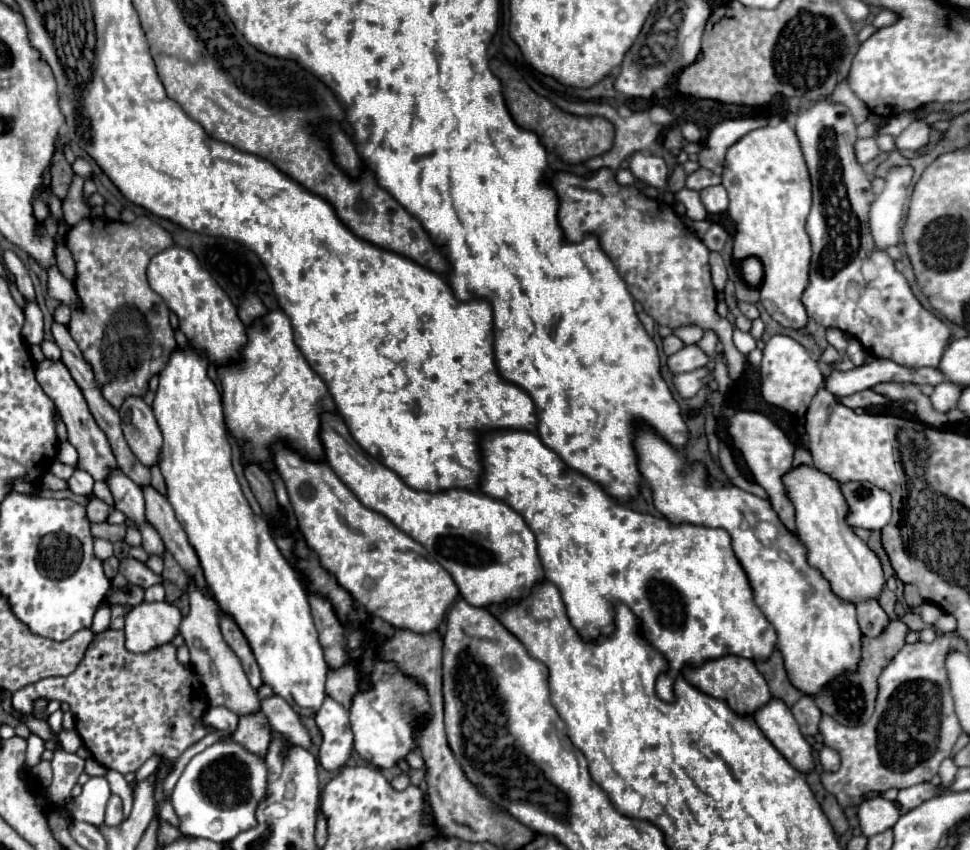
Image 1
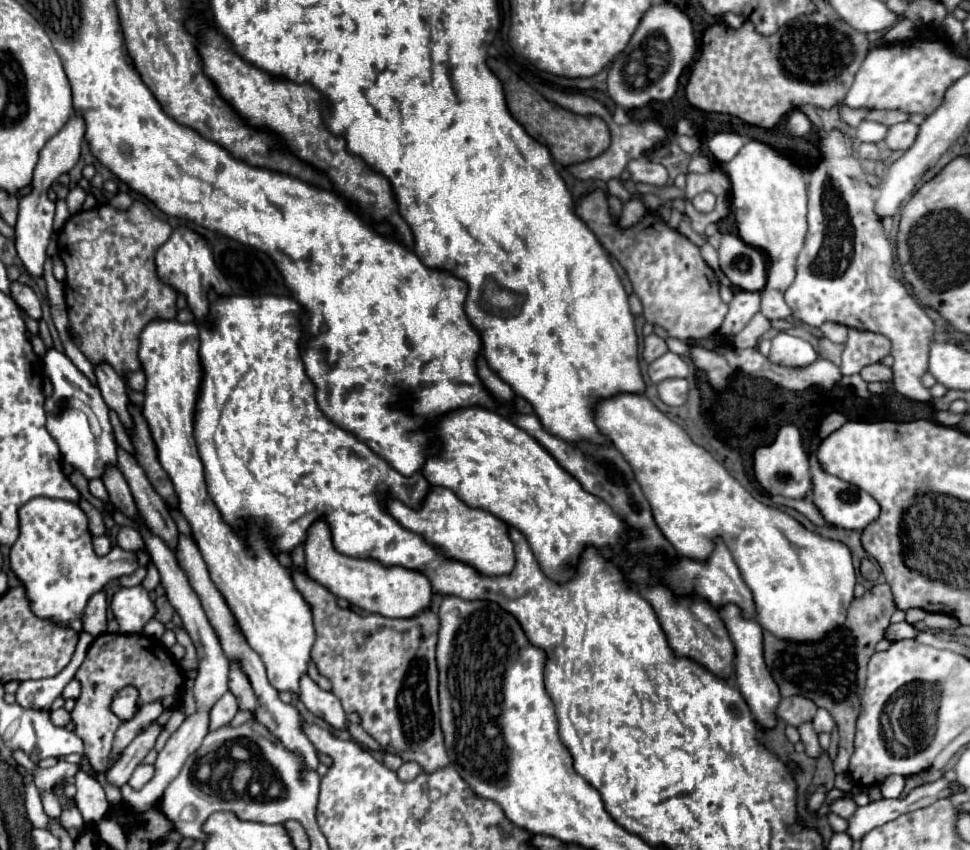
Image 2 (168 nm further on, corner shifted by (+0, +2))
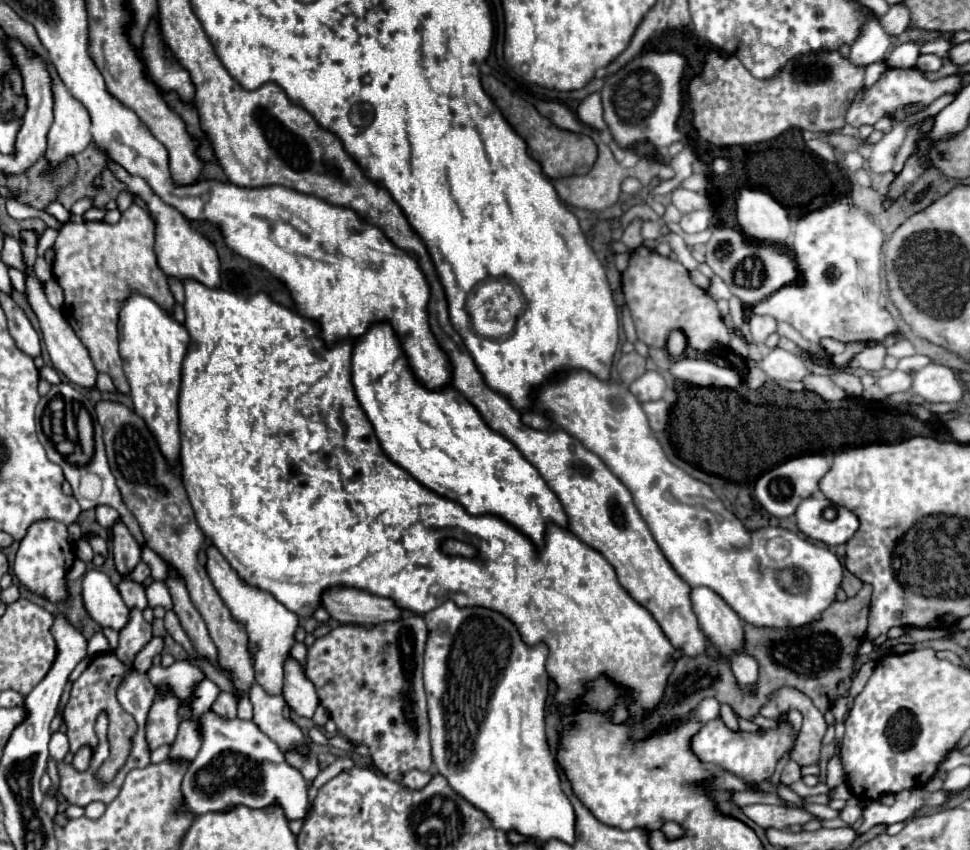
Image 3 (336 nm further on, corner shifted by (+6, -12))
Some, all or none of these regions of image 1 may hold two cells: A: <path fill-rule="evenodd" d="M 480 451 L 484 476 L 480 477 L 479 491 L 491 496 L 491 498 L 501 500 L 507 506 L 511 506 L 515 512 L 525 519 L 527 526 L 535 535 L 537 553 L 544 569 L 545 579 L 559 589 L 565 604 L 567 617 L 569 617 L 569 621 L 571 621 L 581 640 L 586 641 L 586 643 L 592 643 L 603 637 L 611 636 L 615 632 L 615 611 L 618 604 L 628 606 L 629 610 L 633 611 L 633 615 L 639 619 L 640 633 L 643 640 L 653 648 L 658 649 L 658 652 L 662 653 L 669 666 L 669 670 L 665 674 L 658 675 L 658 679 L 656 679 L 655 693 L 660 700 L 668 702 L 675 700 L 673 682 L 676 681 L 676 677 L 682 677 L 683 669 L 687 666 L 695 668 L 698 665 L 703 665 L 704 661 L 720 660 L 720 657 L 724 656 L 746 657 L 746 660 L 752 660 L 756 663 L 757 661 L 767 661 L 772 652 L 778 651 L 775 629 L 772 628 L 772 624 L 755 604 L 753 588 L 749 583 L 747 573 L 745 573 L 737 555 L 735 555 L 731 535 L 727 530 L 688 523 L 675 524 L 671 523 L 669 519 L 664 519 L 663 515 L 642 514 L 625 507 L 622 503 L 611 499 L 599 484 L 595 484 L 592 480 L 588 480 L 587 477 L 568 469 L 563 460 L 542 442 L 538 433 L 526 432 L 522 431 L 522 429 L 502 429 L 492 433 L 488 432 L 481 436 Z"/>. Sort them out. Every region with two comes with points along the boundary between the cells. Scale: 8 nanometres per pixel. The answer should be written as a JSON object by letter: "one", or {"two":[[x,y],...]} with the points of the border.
{"A":"one"}

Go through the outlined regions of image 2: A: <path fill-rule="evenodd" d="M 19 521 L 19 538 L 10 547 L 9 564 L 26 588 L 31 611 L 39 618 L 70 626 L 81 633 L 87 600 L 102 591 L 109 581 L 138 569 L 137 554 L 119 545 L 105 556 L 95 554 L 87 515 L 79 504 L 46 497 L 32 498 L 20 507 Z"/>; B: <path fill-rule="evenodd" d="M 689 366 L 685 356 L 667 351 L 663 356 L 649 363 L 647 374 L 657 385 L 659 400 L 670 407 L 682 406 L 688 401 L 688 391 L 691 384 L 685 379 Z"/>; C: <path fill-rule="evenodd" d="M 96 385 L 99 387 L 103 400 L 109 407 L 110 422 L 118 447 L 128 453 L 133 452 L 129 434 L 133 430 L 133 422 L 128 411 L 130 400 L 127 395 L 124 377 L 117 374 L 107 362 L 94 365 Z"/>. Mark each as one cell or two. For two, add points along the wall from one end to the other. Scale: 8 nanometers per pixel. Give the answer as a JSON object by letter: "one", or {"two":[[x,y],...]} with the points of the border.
{"A":"one","B":{"two":[[684,379],[682,377],[671,377],[662,379],[656,384]]},"C":{"two":[[110,410],[114,411],[122,426],[129,433]]}}

